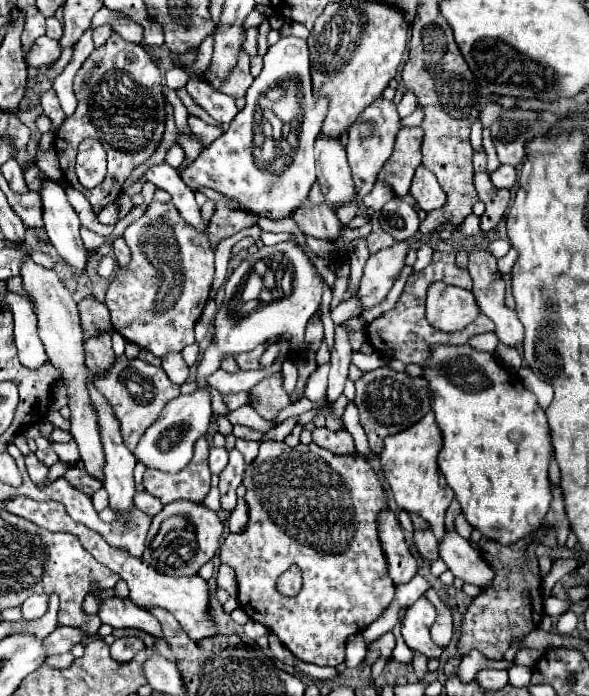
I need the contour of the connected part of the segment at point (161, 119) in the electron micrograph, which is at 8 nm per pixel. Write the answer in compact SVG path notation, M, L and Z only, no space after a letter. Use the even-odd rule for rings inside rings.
M113 34L103 46L95 48L79 70L93 70L93 66L99 68L95 70L87 86L79 84L77 78L73 82L73 90L77 94L77 110L73 116L65 118L65 122L57 130L55 150L65 180L85 194L85 198L98 214L99 208L115 200L125 180L131 176L133 168L147 162L161 144L165 132L165 96L161 84L163 78L157 64L151 60L143 46L123 40L119 34ZM85 138L99 140L109 156L105 180L91 190L83 188L75 176L77 146Z

